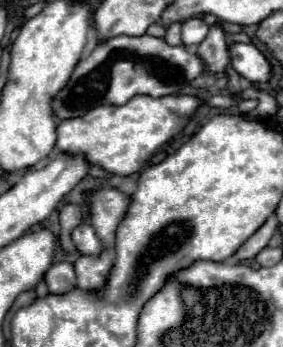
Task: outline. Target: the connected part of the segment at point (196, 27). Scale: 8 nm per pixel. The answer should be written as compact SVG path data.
M190 18L182 24L182 42L186 46L196 46L200 44L208 34L208 26L202 18Z

